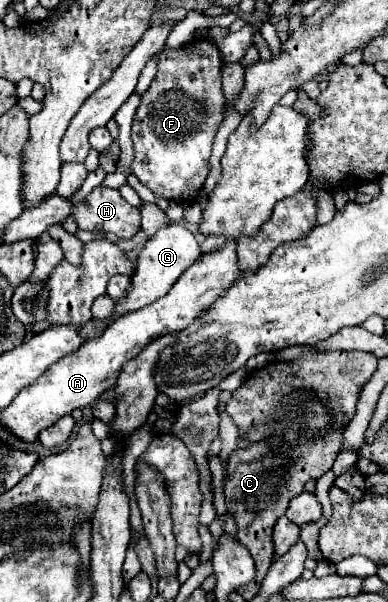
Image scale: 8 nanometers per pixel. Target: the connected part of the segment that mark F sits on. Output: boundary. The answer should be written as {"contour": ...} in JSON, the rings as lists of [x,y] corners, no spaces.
{"contour":[[[195,40],[195,42],[189,42],[189,44],[185,44],[185,46],[177,48],[177,50],[163,50],[161,56],[159,56],[159,70],[157,70],[157,74],[155,74],[149,90],[141,96],[141,104],[137,108],[133,130],[131,130],[131,138],[133,138],[133,146],[135,146],[135,160],[131,164],[131,172],[141,180],[143,186],[147,186],[153,194],[157,194],[161,198],[167,198],[167,200],[193,200],[197,196],[199,188],[203,188],[203,182],[207,180],[213,138],[217,134],[217,128],[223,122],[223,112],[225,112],[225,96],[221,92],[221,66],[223,66],[221,54],[219,54],[217,46],[213,42],[209,42],[209,40]]]}

